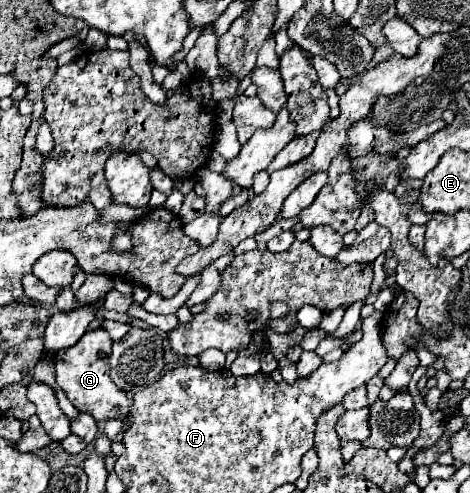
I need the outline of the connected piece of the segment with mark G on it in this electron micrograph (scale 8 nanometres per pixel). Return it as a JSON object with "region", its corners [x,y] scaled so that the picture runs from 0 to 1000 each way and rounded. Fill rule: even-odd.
{"region":[[[209,665],[209,669],[187,669],[157,702],[128,710],[119,718],[119,771],[128,787],[140,795],[149,815],[170,836],[200,844],[200,852],[234,852],[234,848],[260,852],[272,844],[277,832],[268,799],[234,771],[234,742],[230,742],[234,702],[238,690],[230,673]]]}

